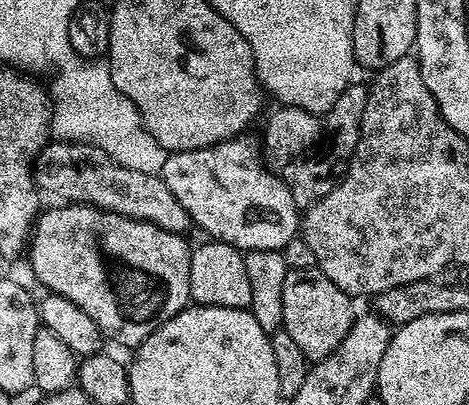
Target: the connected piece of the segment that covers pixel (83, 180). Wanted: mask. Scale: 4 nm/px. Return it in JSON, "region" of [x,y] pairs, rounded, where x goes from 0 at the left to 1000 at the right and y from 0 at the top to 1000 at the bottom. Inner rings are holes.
{"region":[[[107,346],[75,400],[75,444],[90,479],[115,477],[130,501],[200,506],[237,526],[264,526],[299,546],[320,546],[367,575],[401,578],[407,538],[382,491],[365,481],[356,452],[330,427],[288,422],[245,402],[224,375],[200,358],[166,348]]]}

